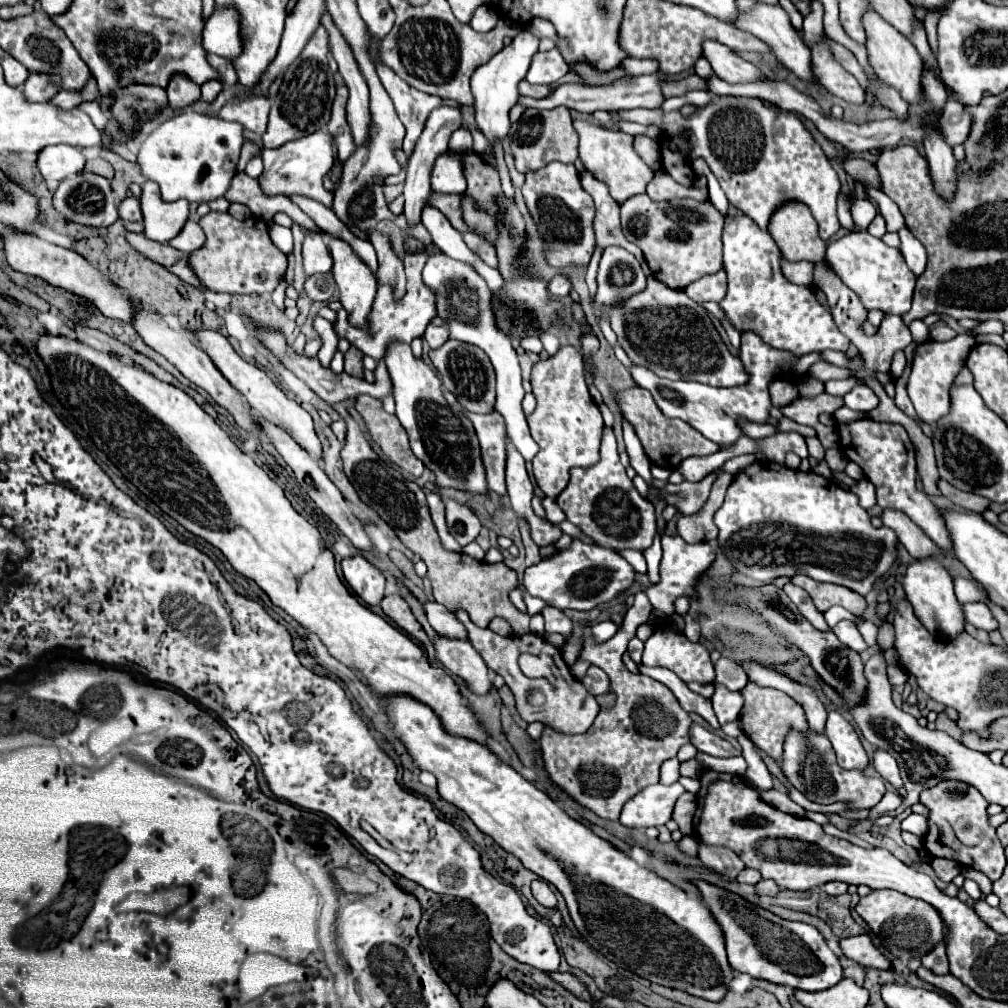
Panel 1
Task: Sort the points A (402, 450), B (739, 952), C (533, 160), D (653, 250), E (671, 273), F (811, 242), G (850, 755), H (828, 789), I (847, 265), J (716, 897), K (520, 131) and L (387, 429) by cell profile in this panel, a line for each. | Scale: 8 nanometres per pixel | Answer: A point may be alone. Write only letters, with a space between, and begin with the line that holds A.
A L
B J
C K
D E
F
G
H
I

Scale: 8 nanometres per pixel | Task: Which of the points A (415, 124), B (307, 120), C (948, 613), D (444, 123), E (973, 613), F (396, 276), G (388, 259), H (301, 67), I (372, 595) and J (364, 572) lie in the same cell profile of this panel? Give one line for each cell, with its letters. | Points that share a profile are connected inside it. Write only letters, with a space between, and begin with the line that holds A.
A
B H
C
D
E
F G
I J

